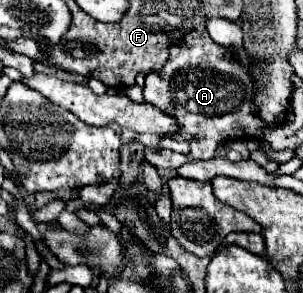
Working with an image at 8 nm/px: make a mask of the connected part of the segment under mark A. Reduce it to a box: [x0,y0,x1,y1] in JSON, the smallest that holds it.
[146,24,280,160]

